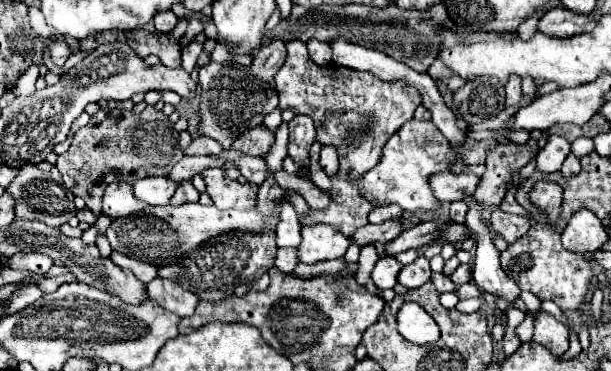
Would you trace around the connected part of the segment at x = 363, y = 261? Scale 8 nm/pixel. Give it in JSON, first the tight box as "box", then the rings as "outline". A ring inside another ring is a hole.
{"box":[356,245,380,292],"outline":[[[366,245],[361,248],[358,260],[358,272],[356,272],[356,280],[358,280],[358,284],[366,286],[370,292],[372,292],[372,288],[376,288],[376,286],[372,284],[370,274],[372,274],[372,268],[376,266],[376,262],[378,262],[378,260],[380,260],[380,256],[378,256],[374,245]]]}

